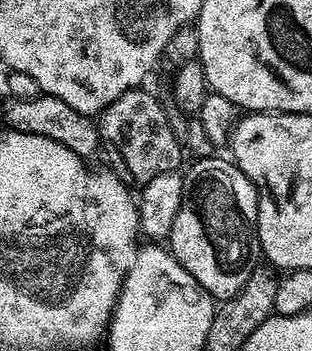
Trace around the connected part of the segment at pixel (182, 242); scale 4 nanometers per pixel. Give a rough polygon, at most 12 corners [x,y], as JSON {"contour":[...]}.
{"contour":[[235,161],[191,162],[167,238],[217,302],[262,261],[258,190]]}

